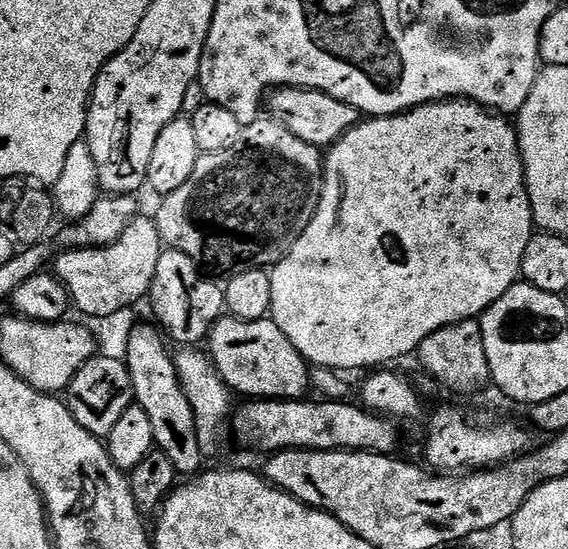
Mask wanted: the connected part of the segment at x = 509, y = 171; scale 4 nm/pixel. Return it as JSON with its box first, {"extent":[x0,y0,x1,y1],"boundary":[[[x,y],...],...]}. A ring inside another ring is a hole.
{"extent":[271,100,534,372],"boundary":[[[449,100],[428,102],[403,114],[389,114],[387,118],[369,117],[362,120],[350,132],[346,132],[324,154],[324,187],[314,220],[298,236],[294,248],[276,266],[271,267],[272,321],[286,332],[290,344],[309,364],[322,365],[337,372],[384,368],[396,364],[407,354],[415,355],[419,346],[431,333],[459,321],[479,319],[521,277],[522,256],[526,256],[526,244],[534,233],[532,205],[524,179],[524,161],[520,155],[520,141],[515,125],[505,115],[487,110],[476,102]]]}

